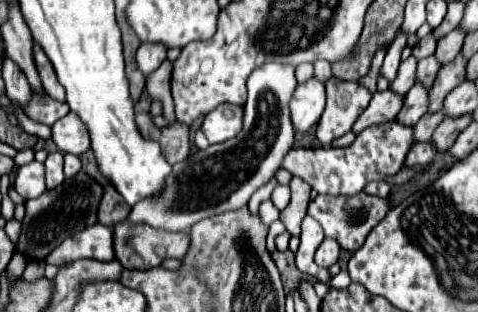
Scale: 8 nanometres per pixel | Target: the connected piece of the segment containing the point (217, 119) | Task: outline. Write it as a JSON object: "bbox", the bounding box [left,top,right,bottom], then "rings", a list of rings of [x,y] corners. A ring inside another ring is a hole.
{"bbox":[202,104,244,144],"rings":[[[220,104],[210,114],[206,114],[202,122],[202,132],[206,134],[210,144],[226,142],[242,130],[242,118],[244,118],[242,106]]]}

